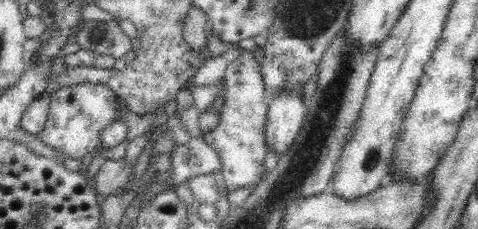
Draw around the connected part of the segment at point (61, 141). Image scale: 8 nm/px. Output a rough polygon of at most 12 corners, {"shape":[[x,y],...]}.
{"shape":[[48,92],[44,144],[81,160],[116,116],[115,92]]}

